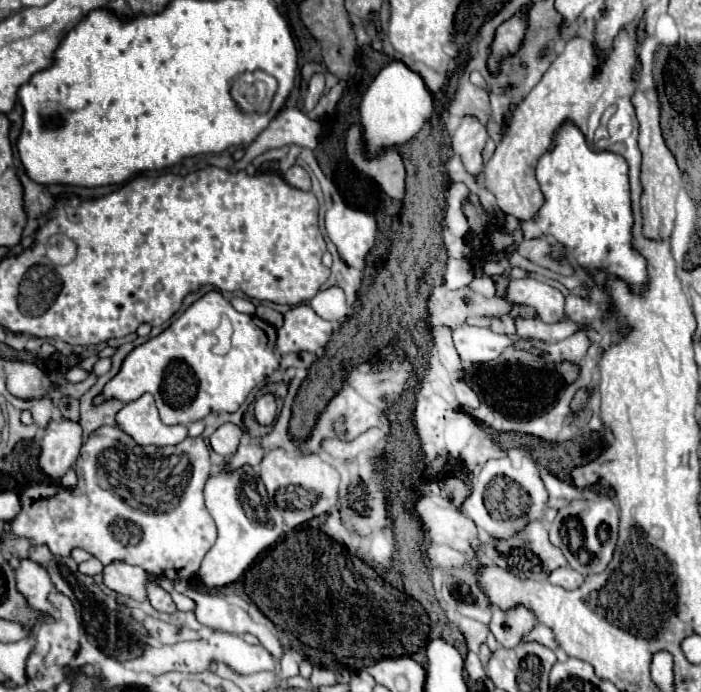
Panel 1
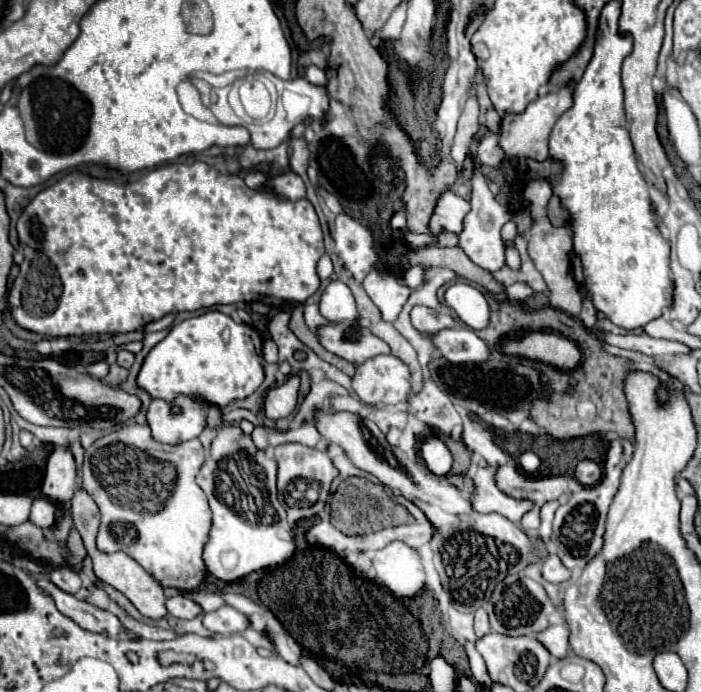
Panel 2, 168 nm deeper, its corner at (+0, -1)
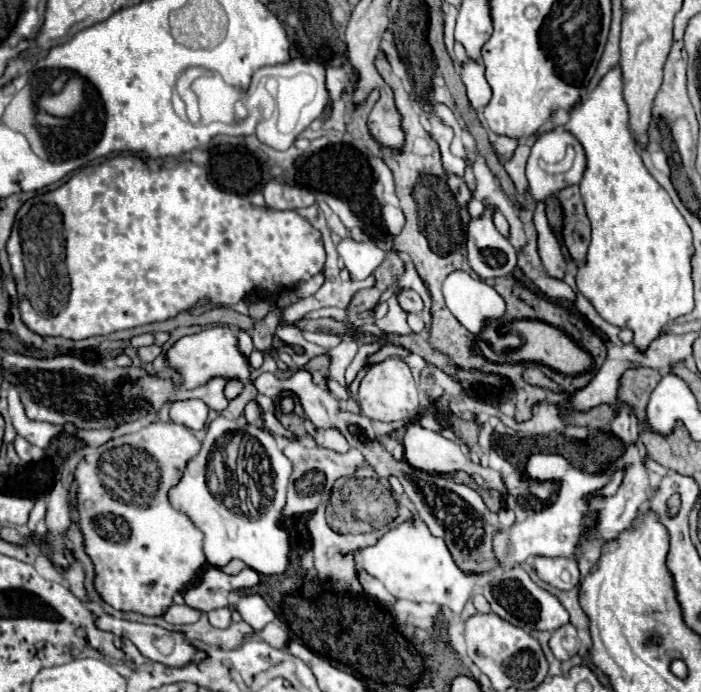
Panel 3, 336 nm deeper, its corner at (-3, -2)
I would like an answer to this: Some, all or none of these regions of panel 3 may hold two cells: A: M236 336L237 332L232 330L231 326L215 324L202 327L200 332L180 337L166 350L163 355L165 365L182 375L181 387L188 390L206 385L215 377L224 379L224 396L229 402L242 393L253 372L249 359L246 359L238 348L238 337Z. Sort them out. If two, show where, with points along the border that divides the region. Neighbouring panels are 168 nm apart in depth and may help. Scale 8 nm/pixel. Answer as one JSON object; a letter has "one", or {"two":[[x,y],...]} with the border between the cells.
{"A":"one"}

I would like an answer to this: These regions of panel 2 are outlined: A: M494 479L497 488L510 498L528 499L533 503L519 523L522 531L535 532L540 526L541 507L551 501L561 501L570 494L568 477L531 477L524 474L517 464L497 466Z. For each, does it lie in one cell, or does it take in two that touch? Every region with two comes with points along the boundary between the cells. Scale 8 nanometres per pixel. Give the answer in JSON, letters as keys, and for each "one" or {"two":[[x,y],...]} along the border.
{"A":"one"}

